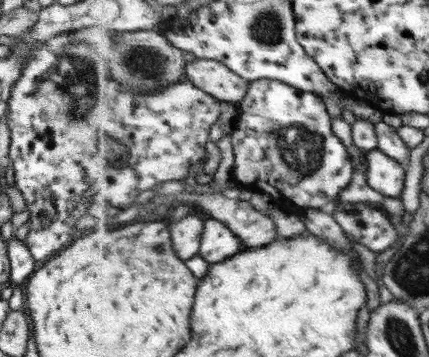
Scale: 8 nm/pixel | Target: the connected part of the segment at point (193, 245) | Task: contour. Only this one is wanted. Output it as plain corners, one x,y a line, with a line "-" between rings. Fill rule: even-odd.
187,214
171,224
173,246
181,258
191,260
200,253
204,222
199,216

